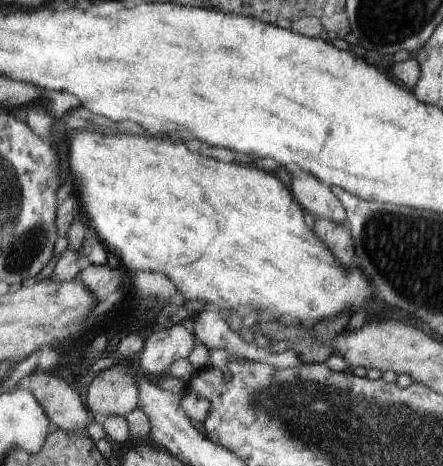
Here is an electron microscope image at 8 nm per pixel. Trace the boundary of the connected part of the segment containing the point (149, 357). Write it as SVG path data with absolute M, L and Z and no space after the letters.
M183 323L151 334L138 354L144 374L151 380L166 378L172 364L188 359L196 344L194 337Z

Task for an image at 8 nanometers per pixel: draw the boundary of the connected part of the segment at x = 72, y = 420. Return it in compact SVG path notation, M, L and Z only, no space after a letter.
M32 373L25 381L26 387L44 410L53 429L85 434L90 413L79 394L61 378L46 373Z

